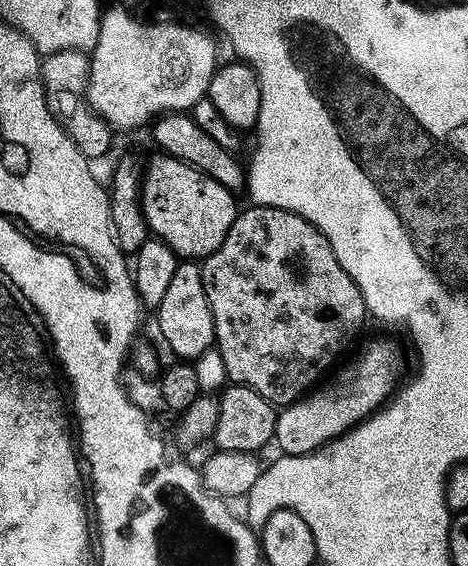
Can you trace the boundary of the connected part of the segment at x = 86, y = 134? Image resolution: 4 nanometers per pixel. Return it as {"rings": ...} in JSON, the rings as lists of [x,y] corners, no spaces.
{"rings":[[[65,49],[59,53],[48,53],[41,58],[42,86],[48,111],[58,124],[76,143],[81,153],[102,157],[110,149],[112,130],[105,121],[99,119],[94,110],[86,104],[86,80],[90,74],[90,57],[80,49]]]}

